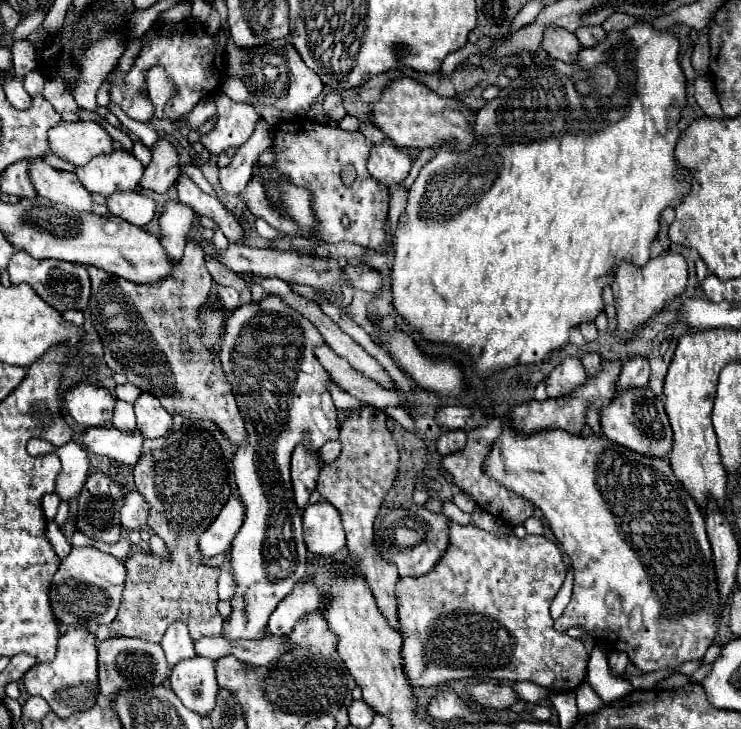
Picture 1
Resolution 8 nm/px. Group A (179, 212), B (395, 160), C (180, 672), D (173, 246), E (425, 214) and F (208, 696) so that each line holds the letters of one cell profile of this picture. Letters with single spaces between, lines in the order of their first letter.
A D
B
C F
E

